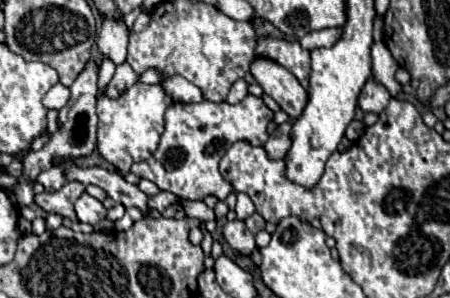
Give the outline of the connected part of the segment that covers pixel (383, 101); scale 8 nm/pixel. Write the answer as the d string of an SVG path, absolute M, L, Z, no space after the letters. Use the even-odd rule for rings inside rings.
M371 77L371 79L367 79L367 83L363 85L363 89L359 93L359 107L365 113L381 113L385 109L385 105L389 103L389 99L391 99L389 91Z

